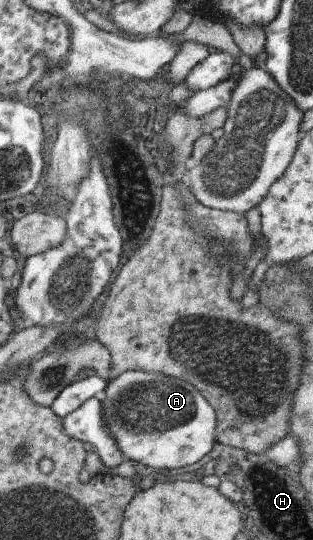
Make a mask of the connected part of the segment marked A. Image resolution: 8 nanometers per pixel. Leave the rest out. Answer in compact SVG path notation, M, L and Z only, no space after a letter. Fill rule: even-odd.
M127 370L123 372L121 376L117 378L109 379L110 386L105 390L105 393L101 397L101 402L105 406L105 420L111 428L111 432L115 434L121 450L125 452L125 460L131 460L131 462L137 462L138 465L141 465L146 470L189 470L197 466L197 462L201 462L207 454L213 452L215 449L218 440L218 428L219 428L219 419L218 412L215 410L214 405L211 404L210 400L207 400L207 397L189 380L185 378L179 378L177 376L171 377L165 372L149 372L149 370Z

